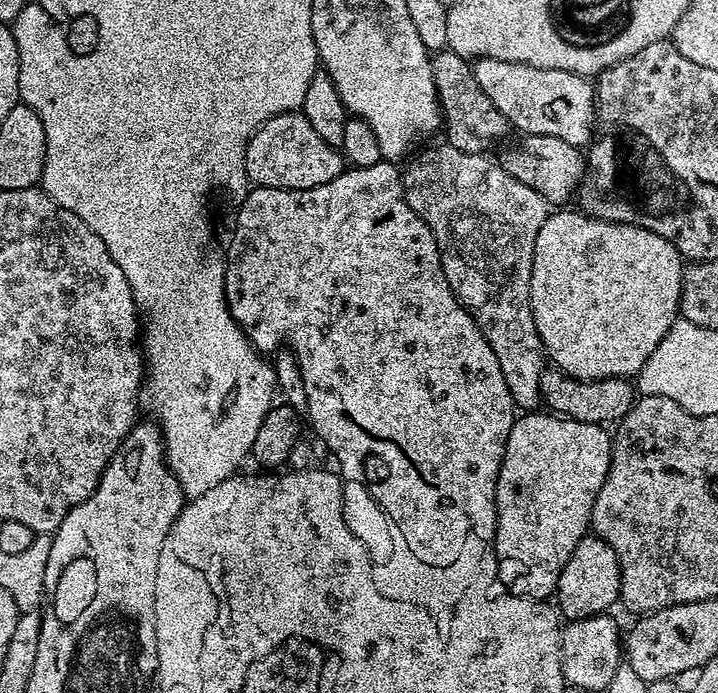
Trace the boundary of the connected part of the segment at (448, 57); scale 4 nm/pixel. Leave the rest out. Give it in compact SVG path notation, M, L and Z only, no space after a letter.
M451 50L438 52L432 56L432 73L440 103L442 132L448 135L445 136L447 144L466 154L481 154L491 144L509 139L508 119L502 110L498 110L498 106L494 106L494 102L490 102L490 98L486 98L486 94L482 94L482 86L478 86L478 78L474 78L474 70L469 61Z

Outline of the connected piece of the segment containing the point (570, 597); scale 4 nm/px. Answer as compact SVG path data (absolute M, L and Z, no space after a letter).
M598 535L583 536L578 546L574 546L574 554L570 554L566 566L562 566L562 574L558 578L554 604L559 615L565 621L603 616L621 596L620 563L616 560L614 550L610 550L608 543Z

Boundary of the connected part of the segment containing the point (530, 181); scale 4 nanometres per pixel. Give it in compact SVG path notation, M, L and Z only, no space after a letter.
M524 134L517 144L509 143L498 163L510 178L518 178L518 182L530 186L530 190L538 190L542 198L550 206L564 206L576 195L586 171L586 156L577 145L562 142L562 138L554 138L550 134Z

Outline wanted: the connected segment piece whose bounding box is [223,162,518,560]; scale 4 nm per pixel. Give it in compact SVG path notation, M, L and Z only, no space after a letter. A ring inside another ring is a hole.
M381 162L365 168L349 167L338 174L334 182L326 182L310 190L253 187L244 198L236 212L236 225L232 228L232 241L228 244L228 260L223 261L228 309L249 340L288 340L287 347L295 353L305 380L307 423L308 420L312 423L311 431L328 447L331 459L340 463L339 475L345 481L357 480L364 484L381 505L390 523L399 527L403 547L413 559L428 560L430 552L426 546L432 546L434 540L430 538L426 542L426 532L436 532L440 526L440 516L446 508L442 504L455 505L459 502L458 508L470 516L478 516L480 520L484 520L484 516L496 518L498 471L479 472L476 468L463 468L460 464L444 464L444 460L500 461L504 457L518 409L506 386L506 378L502 378L502 366L498 366L498 358L494 350L490 350L490 342L486 342L482 330L478 330L474 318L458 302L454 290L450 290L450 282L446 282L440 251L430 226L426 226L426 222L422 222L422 218L418 218L418 214L414 214L406 202L401 169L392 162Z

